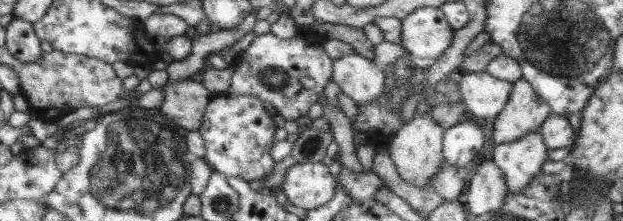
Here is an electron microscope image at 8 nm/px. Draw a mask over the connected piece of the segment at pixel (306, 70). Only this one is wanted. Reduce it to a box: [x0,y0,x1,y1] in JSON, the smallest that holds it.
[228,32,335,120]

